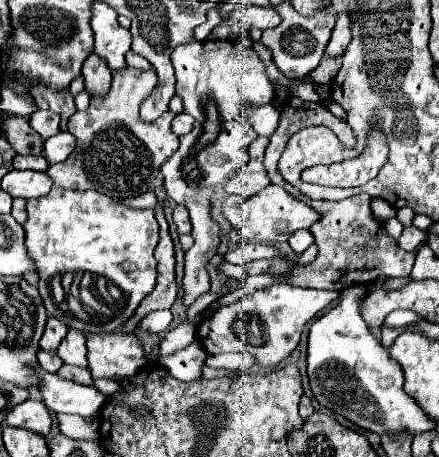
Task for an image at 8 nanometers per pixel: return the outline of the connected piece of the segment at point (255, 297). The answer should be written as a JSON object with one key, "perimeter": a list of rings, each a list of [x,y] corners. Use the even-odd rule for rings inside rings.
{"perimeter":[[[272,285],[268,289],[246,295],[228,307],[220,307],[218,311],[214,311],[210,317],[206,317],[198,325],[196,337],[204,345],[204,351],[210,355],[232,353],[232,351],[250,353],[256,361],[256,367],[276,369],[298,345],[302,327],[312,317],[316,317],[318,311],[322,311],[330,303],[336,303],[338,297],[340,295],[336,291],[328,291],[328,289]],[[248,327],[254,327],[254,331],[250,331]],[[262,327],[266,331],[266,343],[264,343],[266,347],[262,347],[262,335],[258,333],[258,329],[262,329]]]}

